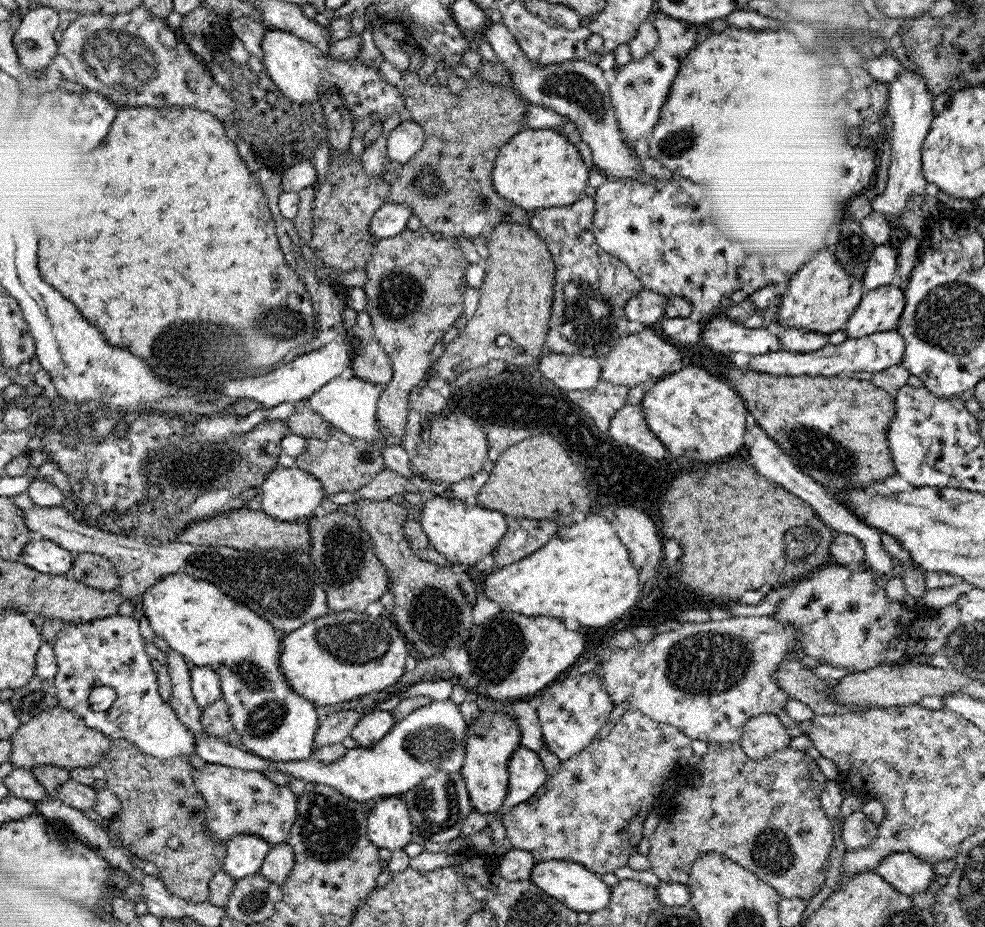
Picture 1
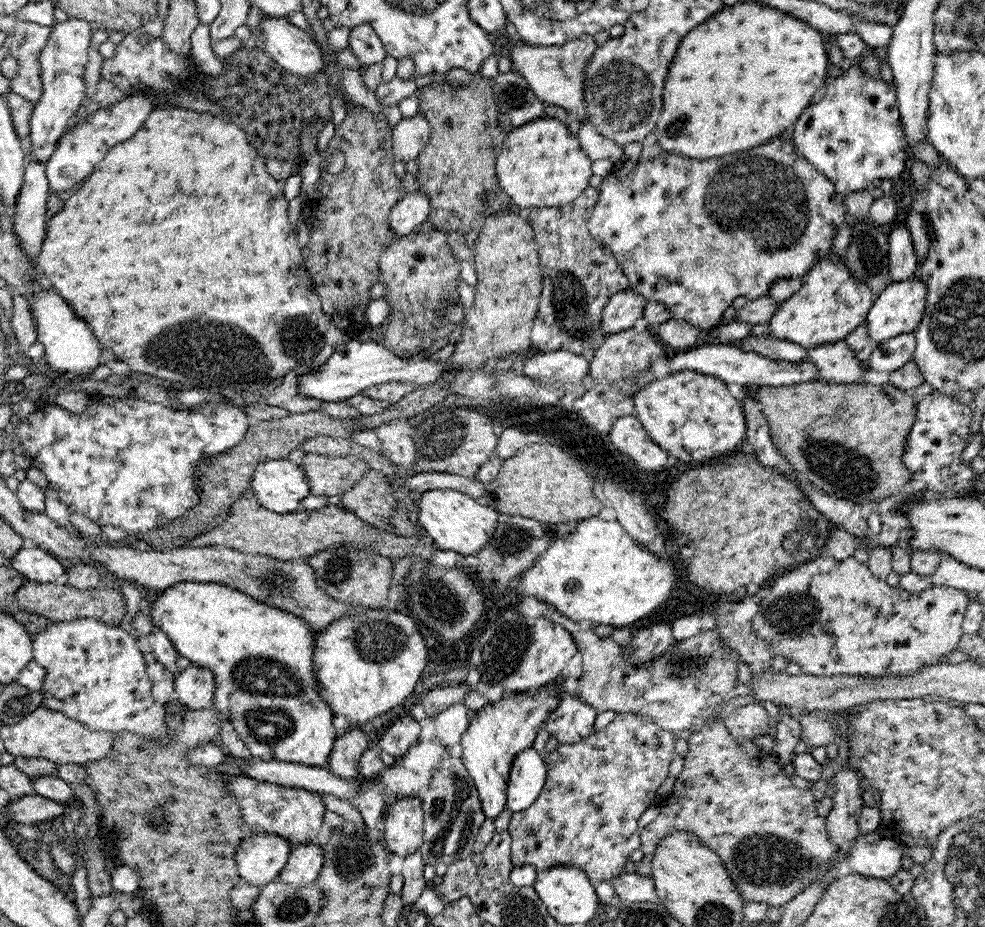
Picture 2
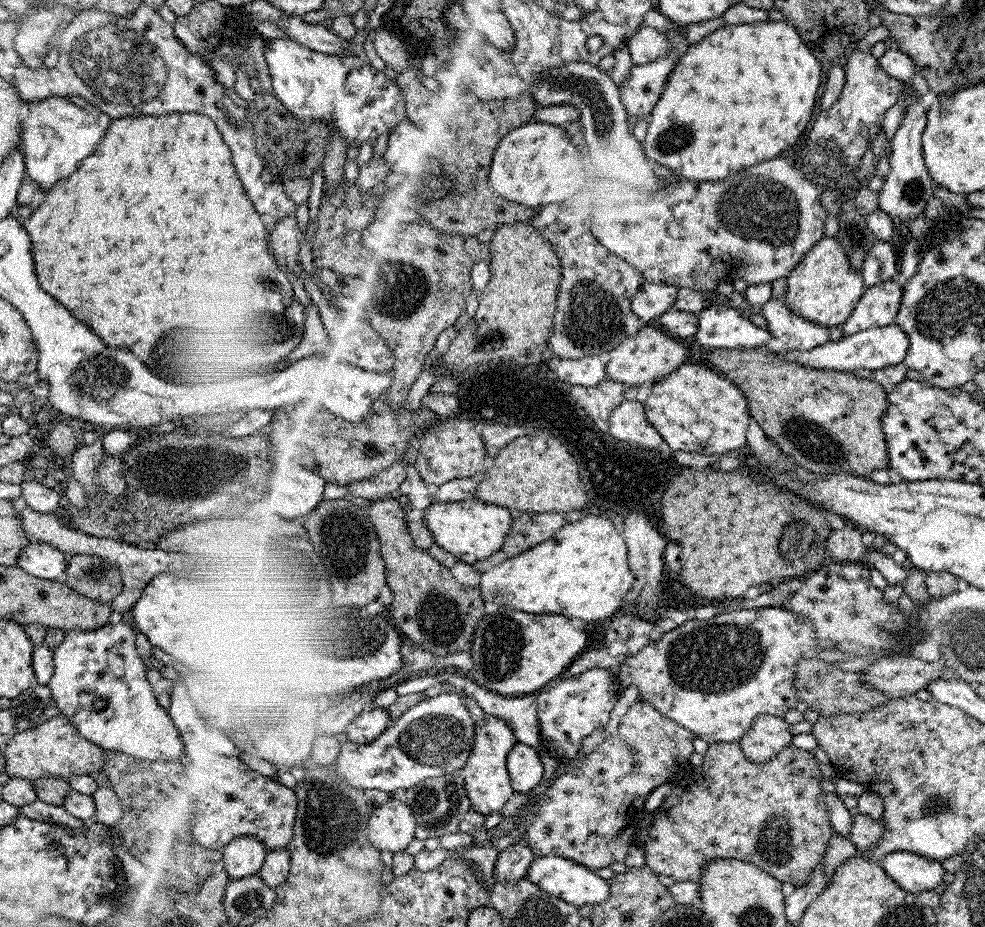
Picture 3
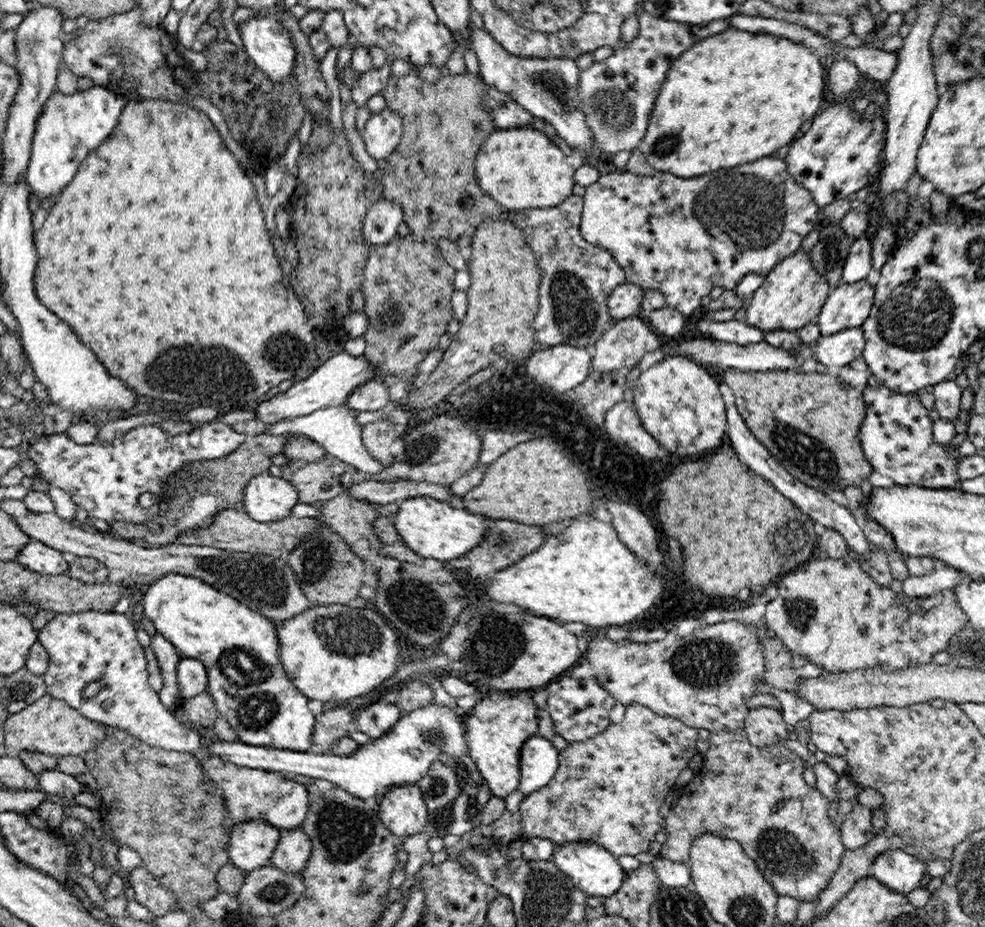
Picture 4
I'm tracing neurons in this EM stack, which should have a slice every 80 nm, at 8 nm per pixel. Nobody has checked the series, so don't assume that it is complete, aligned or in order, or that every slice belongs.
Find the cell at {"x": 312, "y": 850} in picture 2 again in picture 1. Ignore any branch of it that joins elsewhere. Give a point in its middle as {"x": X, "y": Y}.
{"x": 278, "y": 865}

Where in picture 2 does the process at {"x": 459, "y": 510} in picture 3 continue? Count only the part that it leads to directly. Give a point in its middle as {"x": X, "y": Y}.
{"x": 457, "y": 522}

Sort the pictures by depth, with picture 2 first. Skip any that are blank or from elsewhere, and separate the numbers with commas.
2, 4, 1, 3

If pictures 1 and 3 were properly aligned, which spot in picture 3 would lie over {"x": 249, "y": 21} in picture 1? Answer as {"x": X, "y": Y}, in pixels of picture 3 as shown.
{"x": 247, "y": 26}

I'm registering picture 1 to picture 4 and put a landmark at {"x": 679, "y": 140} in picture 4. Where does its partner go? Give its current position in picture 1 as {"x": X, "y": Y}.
{"x": 693, "y": 137}

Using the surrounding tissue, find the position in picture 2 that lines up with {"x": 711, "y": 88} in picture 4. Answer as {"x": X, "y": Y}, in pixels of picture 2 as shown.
{"x": 718, "y": 63}

